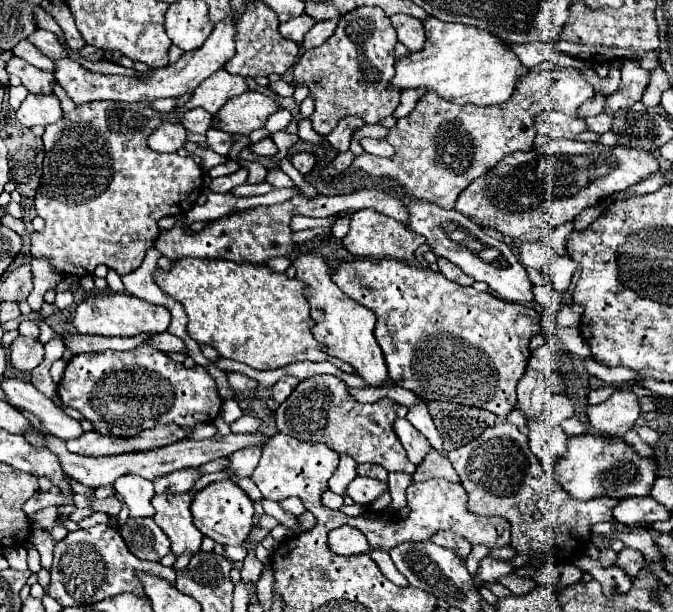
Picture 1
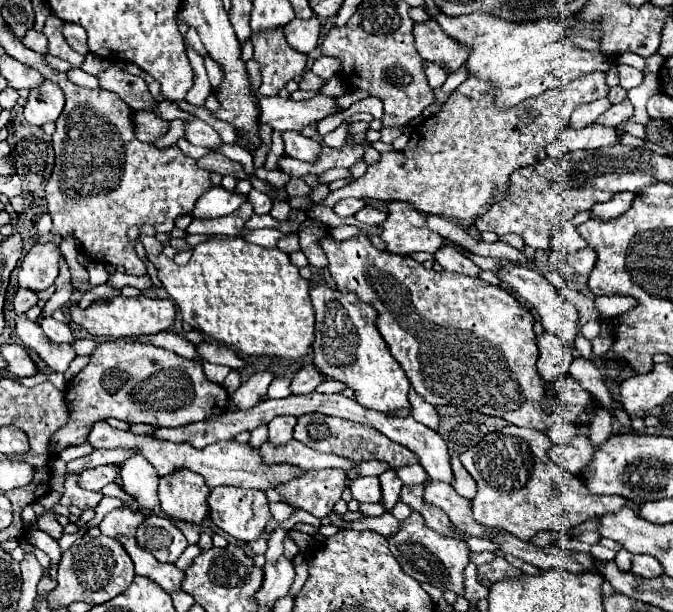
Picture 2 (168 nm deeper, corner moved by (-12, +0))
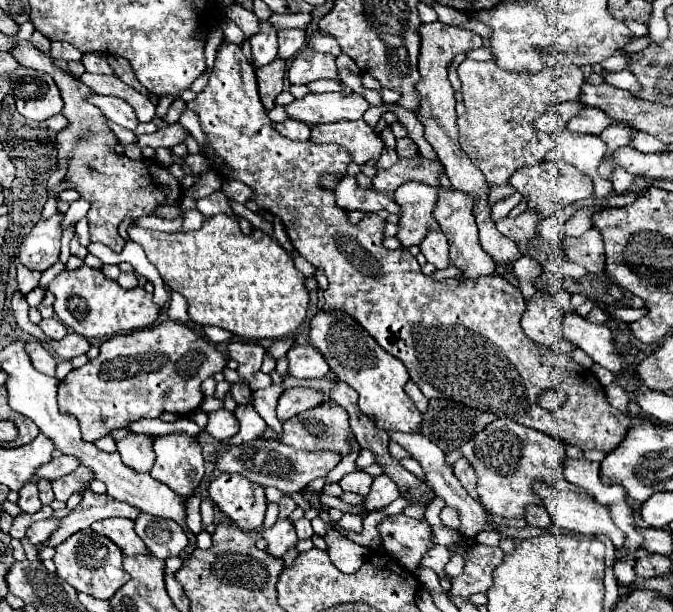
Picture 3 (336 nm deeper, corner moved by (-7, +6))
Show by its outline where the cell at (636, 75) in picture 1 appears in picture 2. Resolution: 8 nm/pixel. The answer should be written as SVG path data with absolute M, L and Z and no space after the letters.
M626 100L626 102L622 102L622 104L610 106L610 110L606 110L606 112L596 120L596 124L616 128L616 126L622 124L624 120L628 120L632 114L634 114L634 106L630 104L630 100Z

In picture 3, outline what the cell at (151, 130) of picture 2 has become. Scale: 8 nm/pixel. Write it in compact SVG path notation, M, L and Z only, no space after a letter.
M95 94L95 96L91 98L91 102L93 102L97 108L101 108L101 112L103 112L111 122L117 122L119 126L123 126L123 128L127 128L127 130L135 130L135 128L137 128L139 120L137 120L135 110L133 110L133 106L131 106L129 102L117 98L117 96L99 96L99 94Z

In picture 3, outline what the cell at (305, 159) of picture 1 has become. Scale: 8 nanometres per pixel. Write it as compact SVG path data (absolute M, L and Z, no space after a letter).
M287 118L285 122L279 122L273 126L281 136L285 138L291 138L291 140L297 140L297 142L305 142L309 140L309 126L303 124L303 122L297 122L297 120L291 120Z

